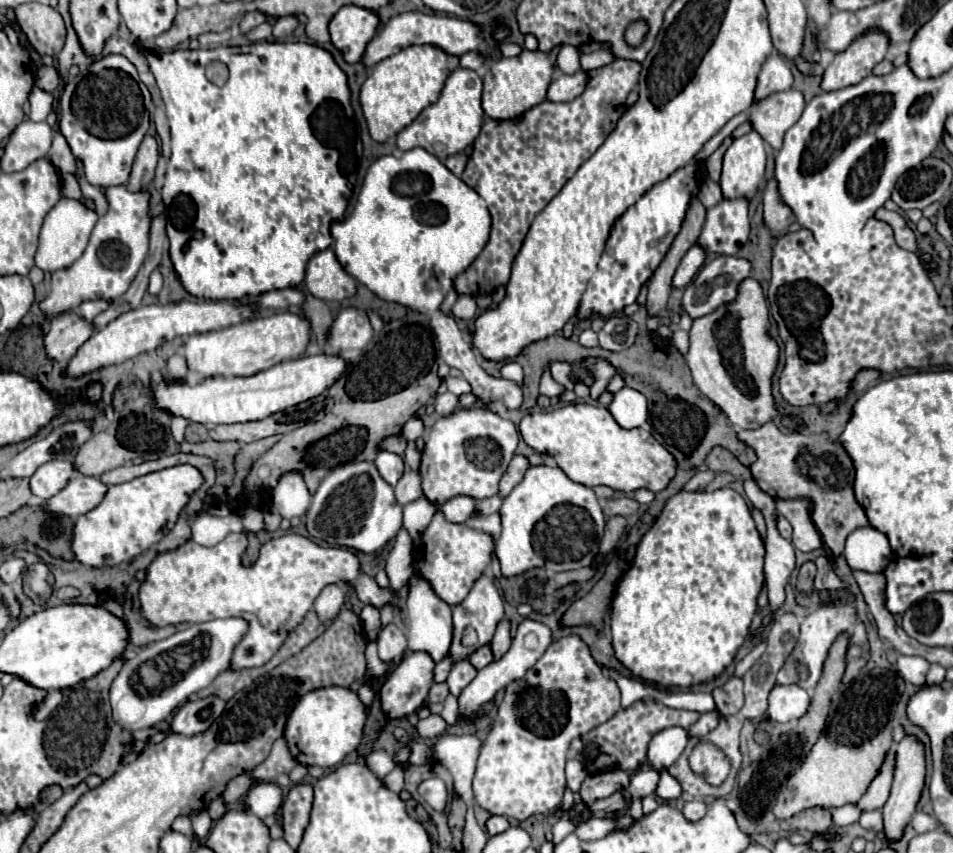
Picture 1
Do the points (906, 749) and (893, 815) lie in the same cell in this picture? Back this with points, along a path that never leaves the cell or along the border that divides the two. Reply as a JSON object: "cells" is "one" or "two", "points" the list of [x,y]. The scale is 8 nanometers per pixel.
{"cells":"one","points":[[910,782]]}

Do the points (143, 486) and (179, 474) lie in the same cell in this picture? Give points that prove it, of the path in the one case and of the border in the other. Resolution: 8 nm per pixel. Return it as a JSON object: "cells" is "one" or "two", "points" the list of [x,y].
{"cells":"one","points":[[146,494]]}

